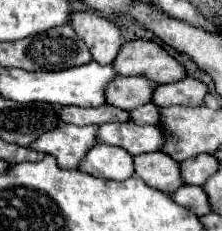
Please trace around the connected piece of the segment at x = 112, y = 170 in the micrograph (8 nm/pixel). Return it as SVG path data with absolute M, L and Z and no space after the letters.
M96 143L94 147L90 147L84 159L80 161L78 169L94 177L118 179L118 181L124 181L130 175L134 175L132 155L126 153L124 149L106 143Z

